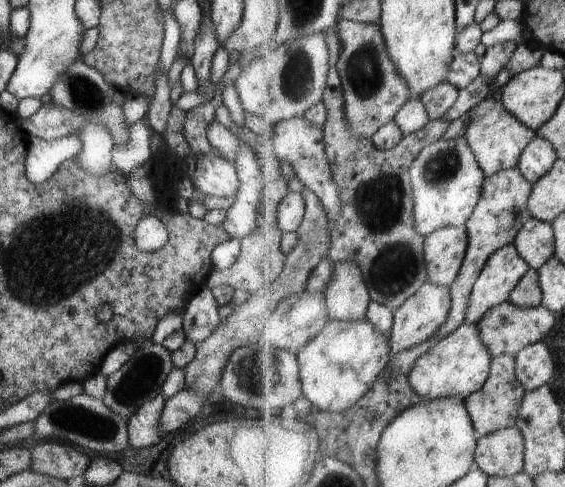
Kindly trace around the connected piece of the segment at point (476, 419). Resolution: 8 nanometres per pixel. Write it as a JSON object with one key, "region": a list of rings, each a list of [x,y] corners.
{"region":[[[502,355],[491,360],[491,375],[480,392],[465,399],[465,405],[479,436],[516,427],[520,407],[526,394],[524,385],[517,379],[516,361],[512,355]]]}

